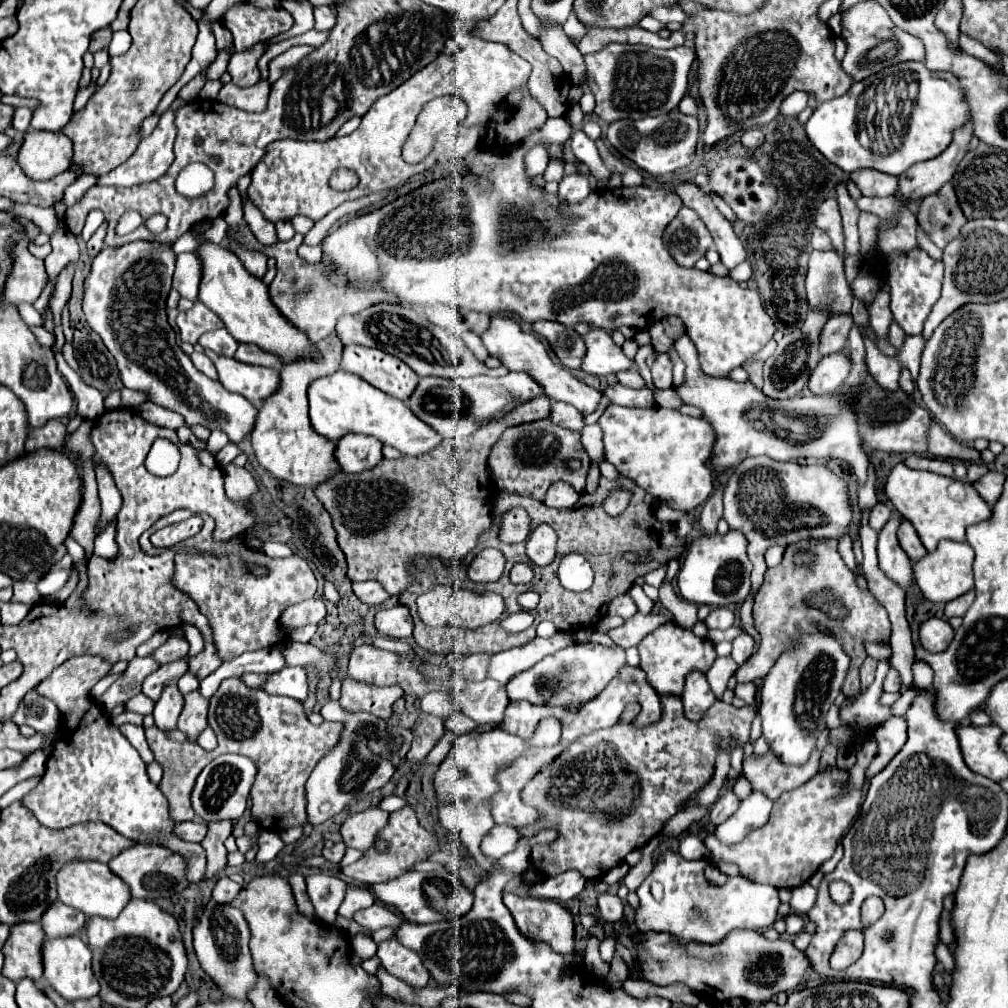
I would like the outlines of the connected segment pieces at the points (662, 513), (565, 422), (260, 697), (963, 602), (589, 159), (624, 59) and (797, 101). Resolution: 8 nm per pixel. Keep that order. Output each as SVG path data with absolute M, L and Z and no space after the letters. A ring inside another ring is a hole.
M661 506L658 509L656 509L656 511L654 512L654 516L661 522L675 523L685 513L686 512L672 510L669 507Z
M553 402L549 418L557 426L563 426L563 428L573 430L573 432L581 432L585 426L583 414L579 414L579 410L575 410L571 404L565 404L565 402Z
M227 678L211 698L209 726L219 738L215 754L243 754L259 768L251 788L251 818L269 832L305 826L305 782L317 762L337 746L343 724L323 722L321 726L313 726L299 700L249 688L241 678Z
M973 590L967 592L967 594L963 594L963 596L959 596L959 598L955 598L953 602L949 602L949 604L945 606L945 616L947 616L947 618L963 616L963 614L969 610L969 606L971 606L973 600L975 600L975 592L973 592Z
M577 130L571 138L571 148L573 148L573 154L585 162L589 166L589 170L595 174L597 180L603 180L603 178L609 178L609 170L605 168L605 164L601 162L599 158L599 152L595 148L595 142L583 132L583 130Z
M605 44L601 50L593 54L585 54L587 64L587 86L597 98L595 114L607 122L615 122L621 118L645 118L645 116L659 116L665 112L671 112L679 106L681 98L687 94L687 80L691 66L695 62L695 50L687 46L679 46L673 50L657 50L647 48L641 44Z
M793 92L793 94L789 94L789 96L781 102L781 106L779 106L781 116L785 116L785 118L797 116L803 108L807 108L807 100L809 100L809 96L807 96L805 92Z

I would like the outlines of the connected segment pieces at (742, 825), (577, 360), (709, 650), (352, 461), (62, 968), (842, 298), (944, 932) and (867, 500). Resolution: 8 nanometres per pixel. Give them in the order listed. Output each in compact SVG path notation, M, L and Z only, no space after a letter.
M753 790L739 806L739 810L723 824L715 828L715 834L725 844L741 842L749 832L763 826L769 818L773 802L763 794Z
M549 320L533 322L531 328L535 334L543 336L549 342L549 346L553 348L553 352L557 354L557 358L565 368L581 368L585 356L585 344L573 328Z
M665 624L645 636L639 644L641 654L641 670L647 674L647 682L657 690L661 696L681 696L685 678L691 672L707 672L715 662L715 644L709 638L699 638L691 630L679 628L675 624Z
M347 434L337 442L335 458L343 472L361 472L375 468L381 460L383 444L377 438L367 438L363 434Z
M79 936L47 940L43 944L43 968L43 976L47 978L49 986L65 1000L93 998L99 994L99 982L91 970L91 950L81 942Z
M811 252L809 258L809 272L807 272L807 300L811 308L823 310L829 316L835 314L851 314L851 302L853 302L853 292L849 288L849 282L845 280L843 272L843 258L835 252Z
M947 910L941 914L941 942L943 944L955 942L955 932L953 932L953 926L951 926L951 914Z
M871 462L869 470L867 470L867 482L859 488L859 506L861 506L861 510L865 510L865 508L869 508L869 506L873 506L877 502L875 482L877 482L877 476L875 476L875 466Z

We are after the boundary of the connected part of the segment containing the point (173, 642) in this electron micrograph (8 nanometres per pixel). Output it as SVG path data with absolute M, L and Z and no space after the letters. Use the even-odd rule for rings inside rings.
M173 634L161 648L157 648L153 652L153 658L159 664L167 664L167 662L173 662L173 660L179 660L179 658L187 656L187 652L189 652L189 642L183 636Z

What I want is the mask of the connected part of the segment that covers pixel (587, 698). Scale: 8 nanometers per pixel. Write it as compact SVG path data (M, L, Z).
M575 644L547 658L539 660L529 670L523 670L515 678L505 684L507 696L511 702L525 700L533 702L535 706L559 706L567 710L577 710L579 706L591 702L591 698L599 696L601 690L619 674L625 666L625 652L621 648L609 650L599 644Z

